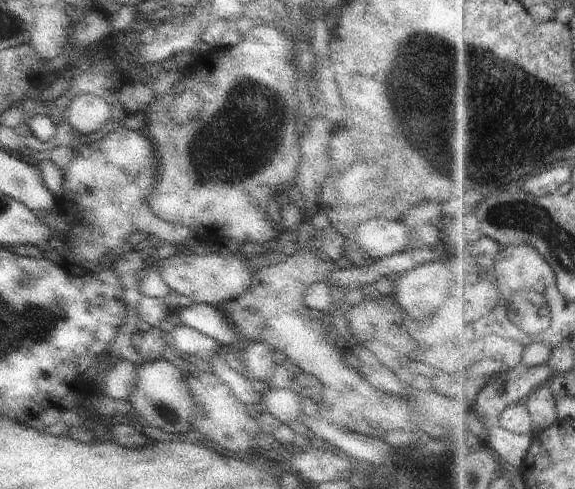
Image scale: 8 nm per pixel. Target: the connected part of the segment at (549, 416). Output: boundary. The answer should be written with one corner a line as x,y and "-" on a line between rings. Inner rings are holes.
551,382
534,391
527,399
527,407
533,415
535,427
537,429
547,429
559,421
559,411
557,411
558,397
551,389

